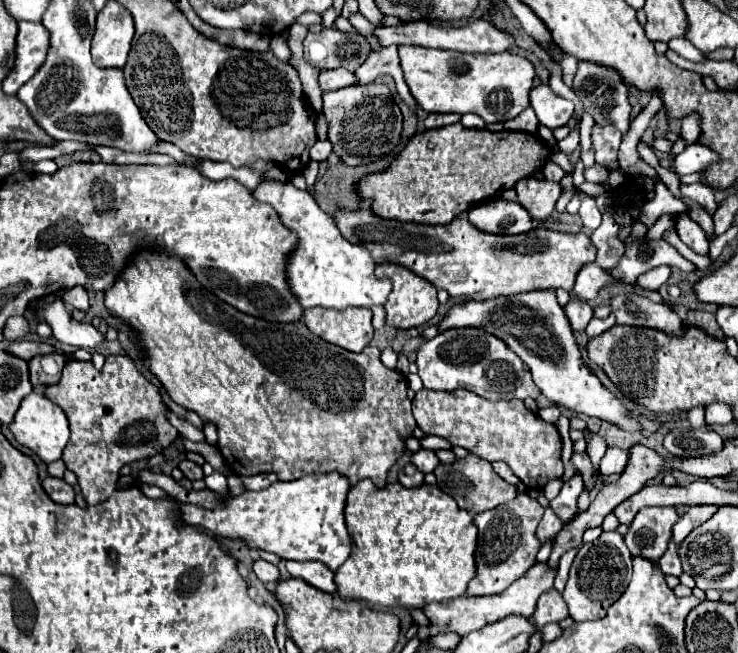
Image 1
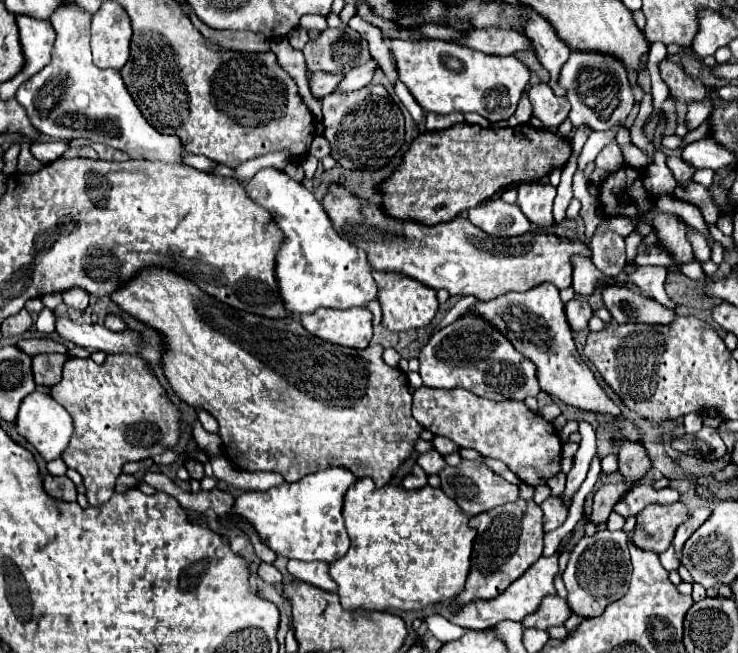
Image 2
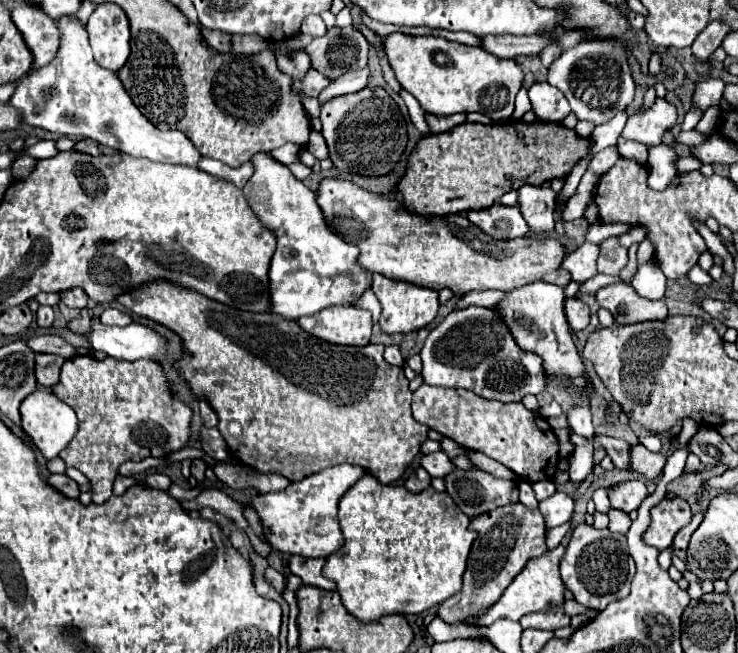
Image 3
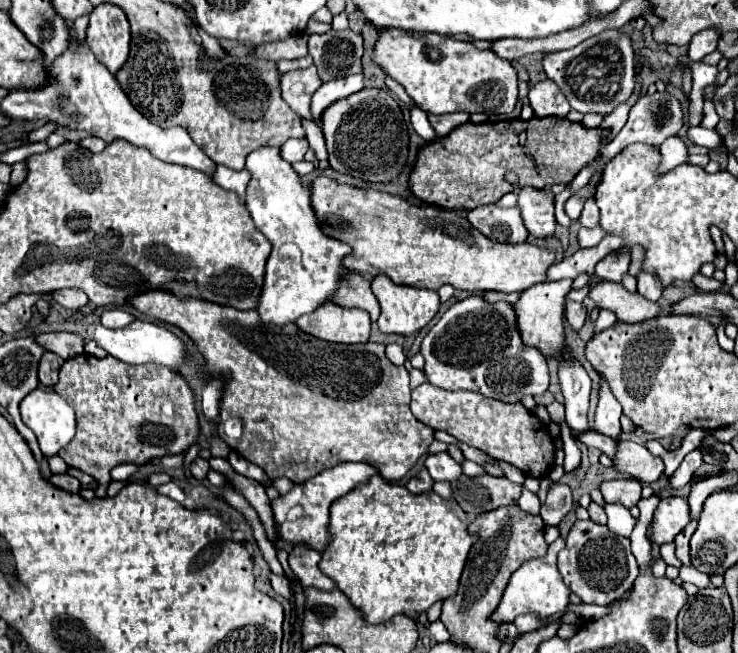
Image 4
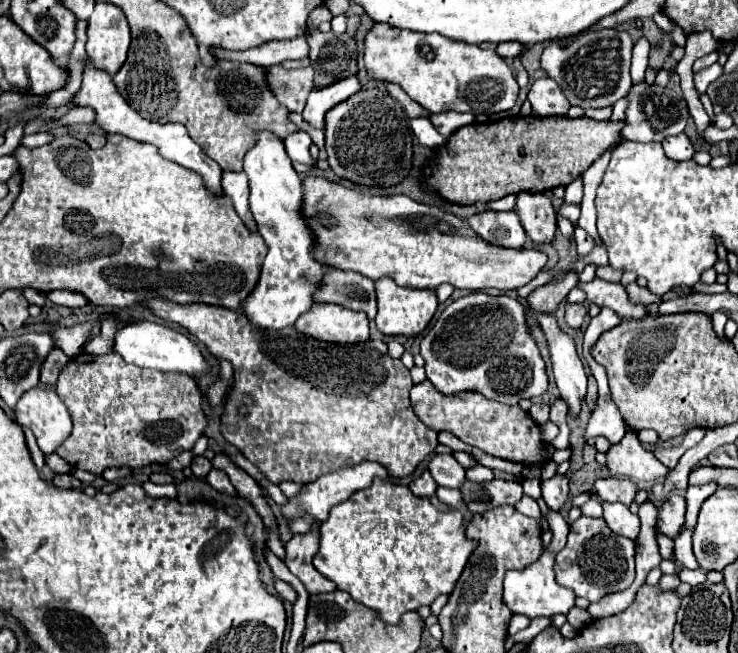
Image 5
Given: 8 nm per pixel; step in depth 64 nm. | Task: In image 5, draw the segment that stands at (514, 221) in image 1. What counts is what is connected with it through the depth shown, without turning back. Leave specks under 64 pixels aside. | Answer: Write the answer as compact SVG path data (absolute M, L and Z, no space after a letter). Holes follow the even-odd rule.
M480 210L468 218L468 224L482 240L488 240L490 244L500 244L504 248L522 248L526 242L526 232L514 210Z

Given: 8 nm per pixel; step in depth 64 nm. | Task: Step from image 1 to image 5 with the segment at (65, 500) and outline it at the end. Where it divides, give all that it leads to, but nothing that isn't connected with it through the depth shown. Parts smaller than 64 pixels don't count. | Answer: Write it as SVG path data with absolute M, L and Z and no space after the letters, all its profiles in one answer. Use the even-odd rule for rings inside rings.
M56 474L52 482L58 488L70 488L70 490L80 490L82 488L82 482L76 480L72 474Z

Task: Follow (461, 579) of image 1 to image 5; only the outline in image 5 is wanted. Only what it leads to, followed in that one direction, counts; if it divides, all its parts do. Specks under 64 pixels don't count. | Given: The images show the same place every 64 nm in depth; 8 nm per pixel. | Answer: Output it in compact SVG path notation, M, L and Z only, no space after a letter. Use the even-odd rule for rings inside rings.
M374 478L372 486L354 492L348 500L330 508L328 520L320 526L320 548L314 566L358 604L380 612L380 620L398 624L404 612L430 606L440 594L450 594L454 590L468 556L476 548L476 542L466 538L462 522L464 516L458 510L448 508L436 496L418 498L412 496L406 486Z

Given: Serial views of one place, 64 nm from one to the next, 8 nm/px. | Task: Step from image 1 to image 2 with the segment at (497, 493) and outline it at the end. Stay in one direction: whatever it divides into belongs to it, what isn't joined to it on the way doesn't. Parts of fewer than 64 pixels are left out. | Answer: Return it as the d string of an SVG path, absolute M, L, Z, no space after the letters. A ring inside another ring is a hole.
M462 460L458 466L446 466L440 470L440 488L468 514L468 516L476 516L482 514L486 510L492 510L500 504L508 504L514 502L518 498L518 486L506 482L502 476L494 474L484 462L476 462L476 460Z

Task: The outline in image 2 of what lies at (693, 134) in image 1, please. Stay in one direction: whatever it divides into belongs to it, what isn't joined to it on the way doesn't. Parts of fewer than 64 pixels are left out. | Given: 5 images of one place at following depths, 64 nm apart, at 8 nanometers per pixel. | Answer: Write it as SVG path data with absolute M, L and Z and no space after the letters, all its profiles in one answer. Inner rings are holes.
M700 102L700 106L696 106L696 104L690 104L688 106L688 114L686 114L686 126L688 126L688 132L690 130L696 130L706 118L708 118L708 114L710 114L710 104L704 104L704 102Z

